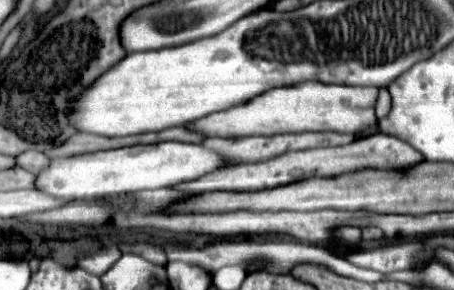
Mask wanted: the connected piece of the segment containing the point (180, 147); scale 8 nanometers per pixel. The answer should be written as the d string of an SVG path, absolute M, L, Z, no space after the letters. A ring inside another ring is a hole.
M162 141L154 145L134 145L134 147L114 149L114 151L76 155L68 159L52 159L50 167L46 167L38 175L38 189L64 201L92 199L98 195L118 195L118 193L130 193L130 191L142 191L142 189L174 187L186 181L196 181L208 173L214 173L222 167L232 167L238 163L240 161L226 161L216 151L204 145Z

